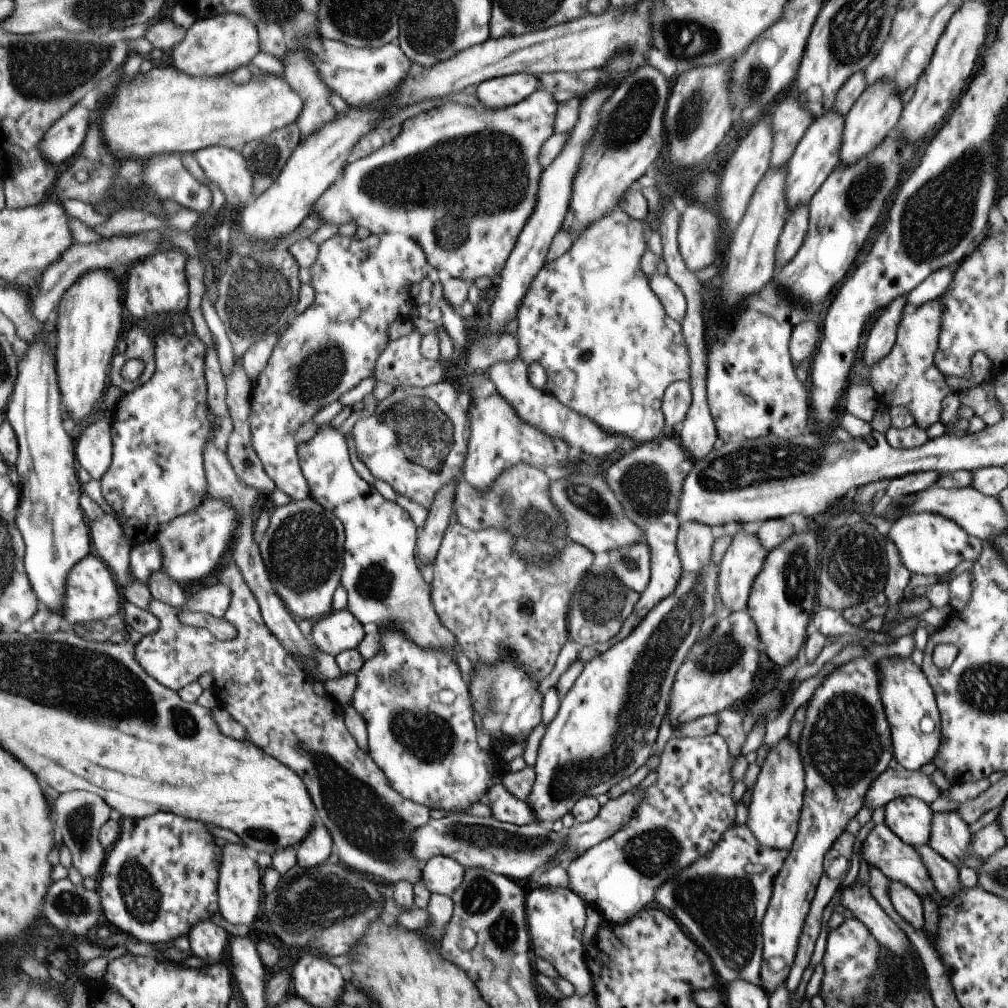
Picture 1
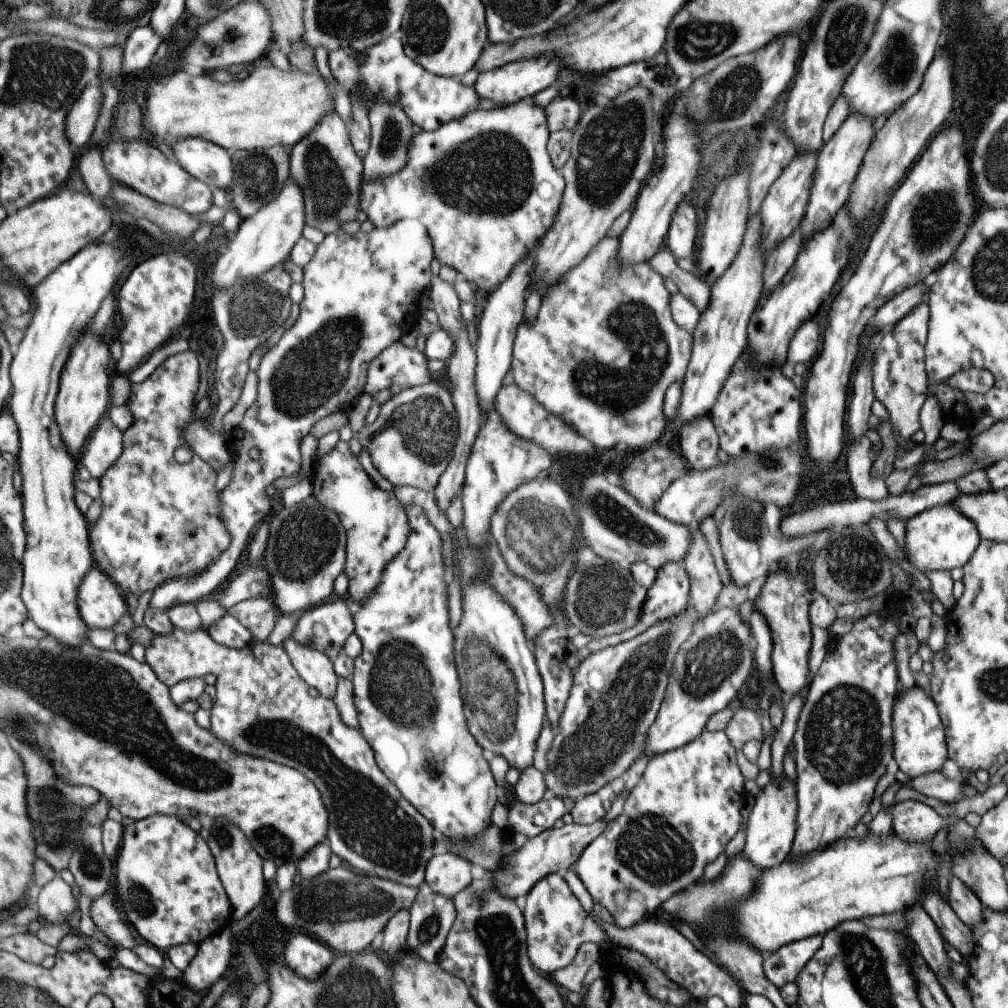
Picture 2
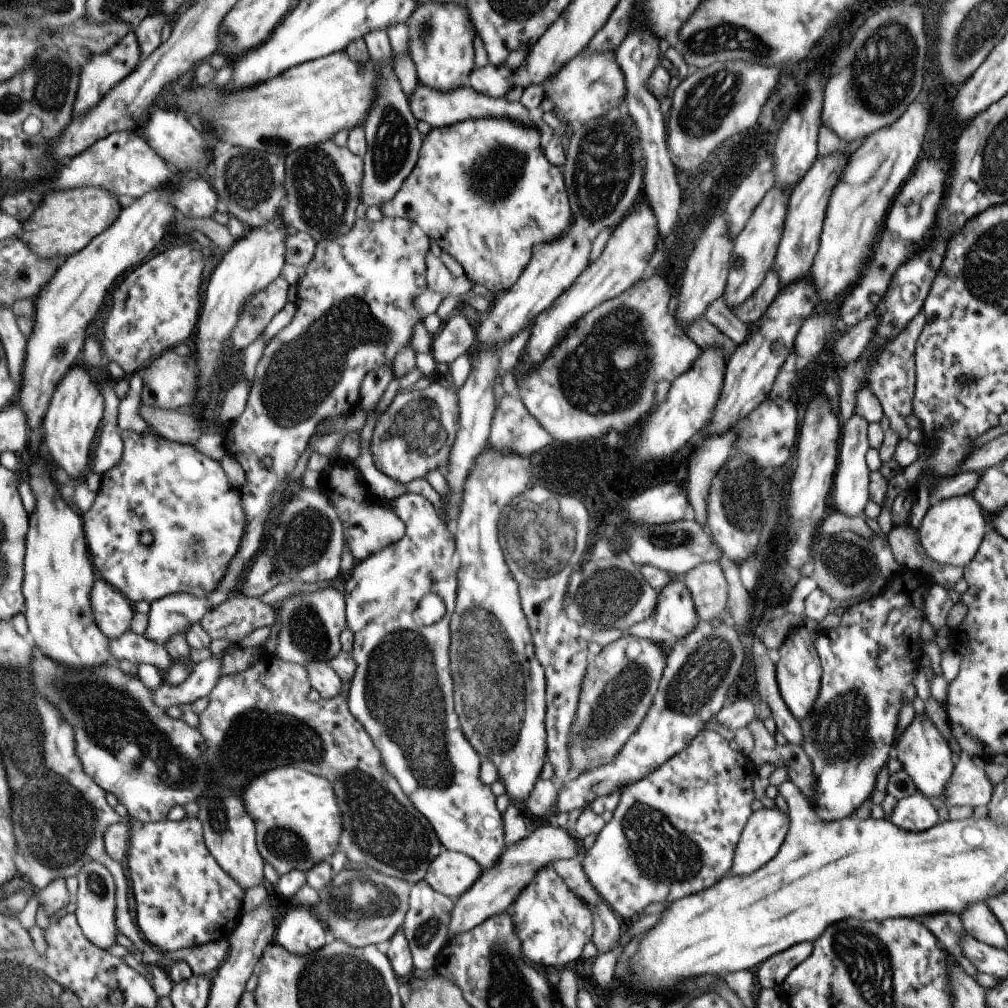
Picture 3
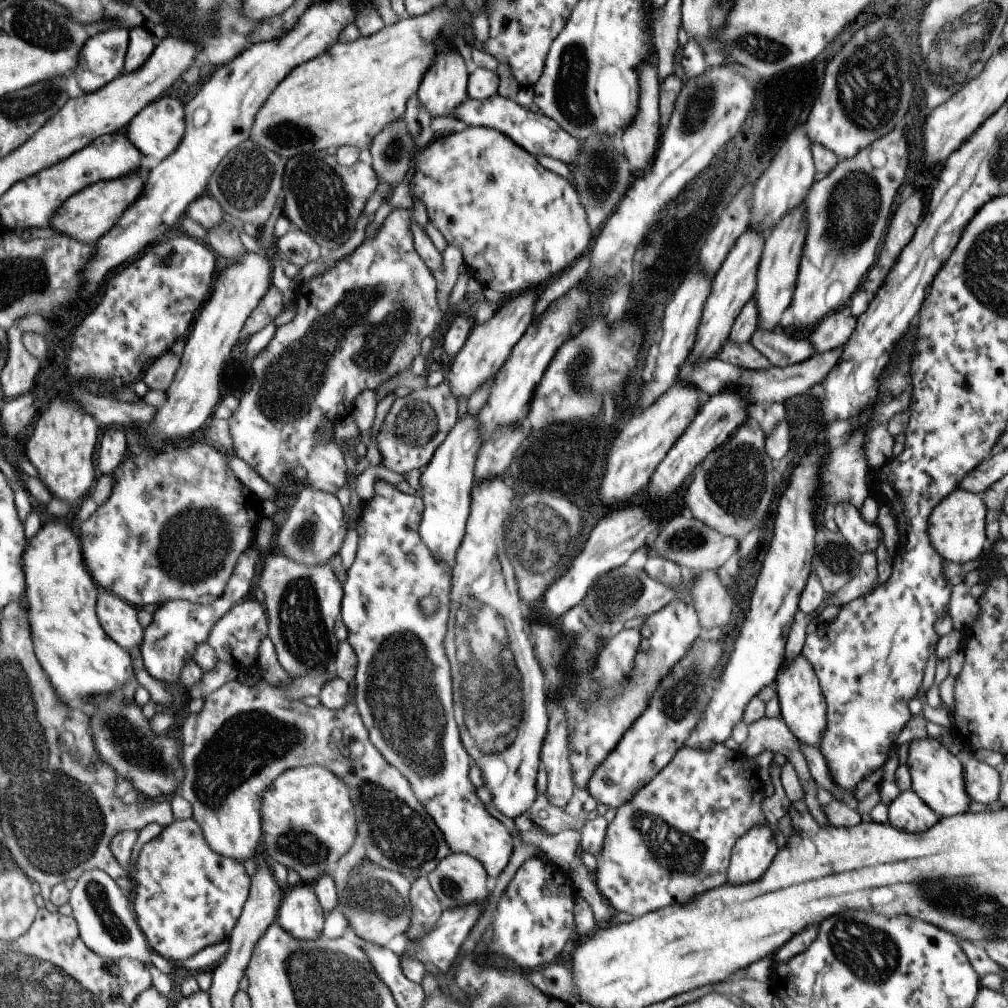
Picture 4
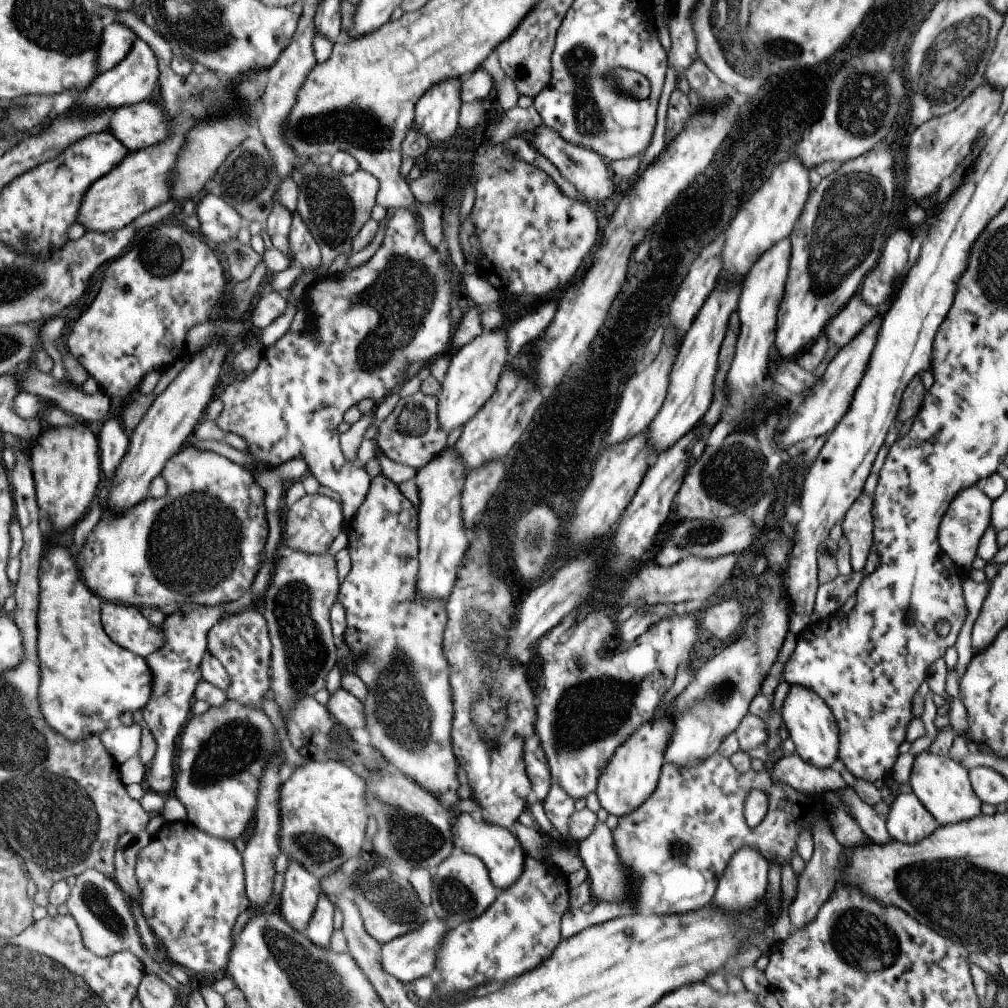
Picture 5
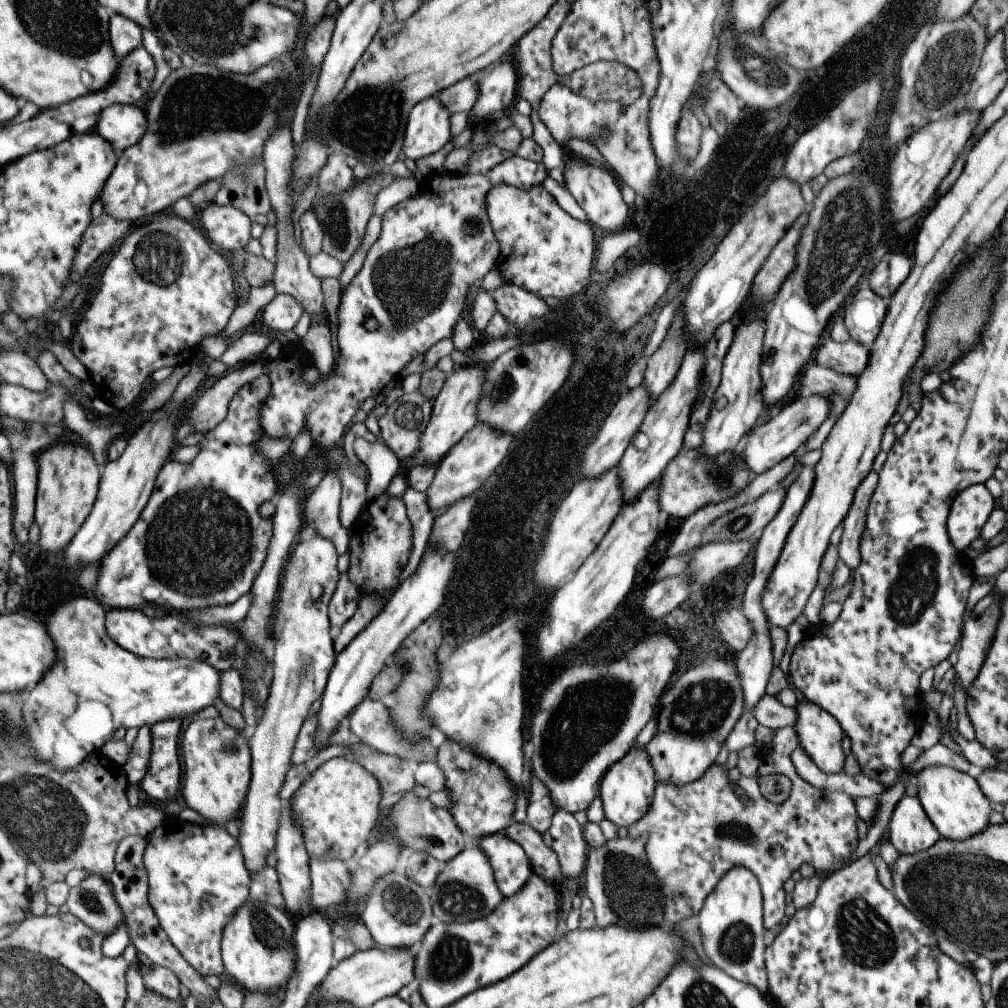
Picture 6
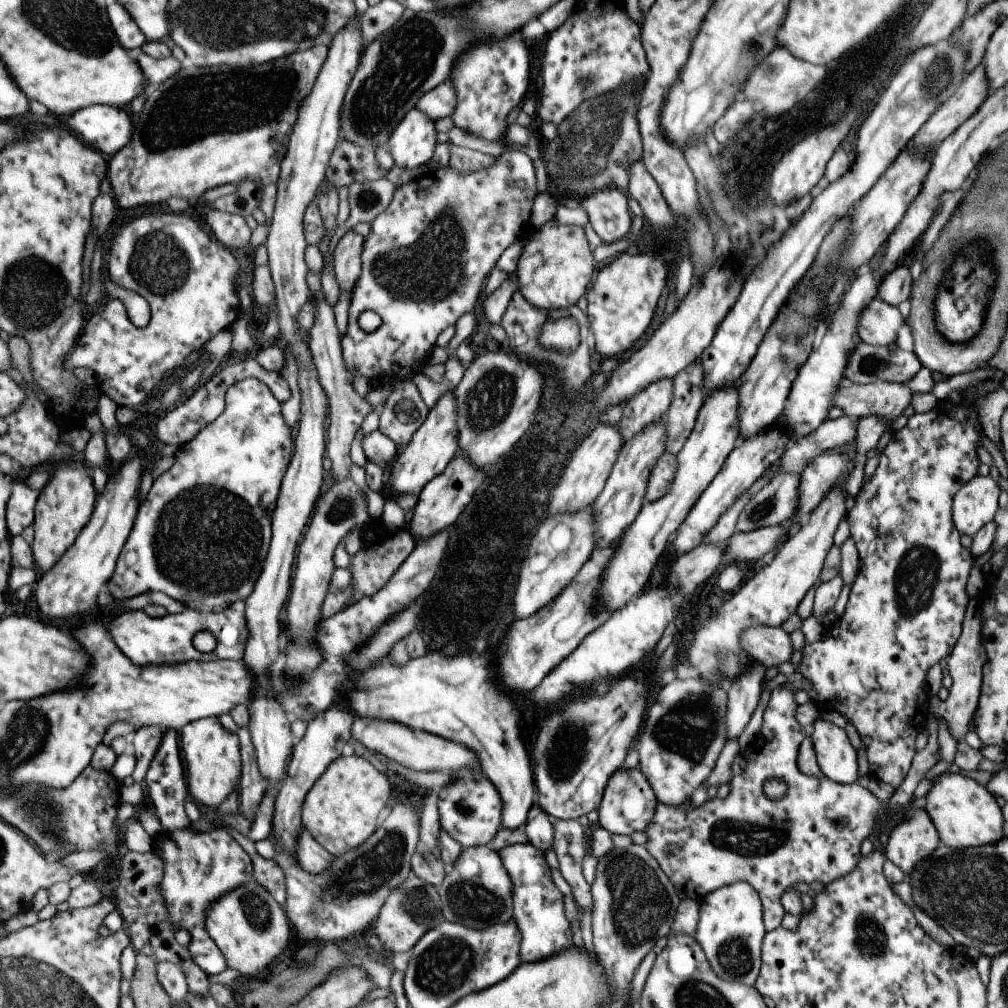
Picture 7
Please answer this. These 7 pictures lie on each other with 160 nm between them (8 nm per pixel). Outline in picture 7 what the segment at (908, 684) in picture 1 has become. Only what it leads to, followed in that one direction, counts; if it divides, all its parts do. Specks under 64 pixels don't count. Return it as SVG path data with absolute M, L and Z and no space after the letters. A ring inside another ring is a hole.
M946 771L935 777L922 799L923 807L937 831L941 844L946 847L965 848L996 844L1003 837L1001 824L1004 820L995 803L995 797L970 777Z

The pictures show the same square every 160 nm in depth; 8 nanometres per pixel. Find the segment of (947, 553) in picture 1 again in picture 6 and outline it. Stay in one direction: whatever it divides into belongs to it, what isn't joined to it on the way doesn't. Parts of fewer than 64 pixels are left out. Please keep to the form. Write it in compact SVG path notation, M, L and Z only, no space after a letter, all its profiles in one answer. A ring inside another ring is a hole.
M983 483L970 485L951 502L945 529L947 530L947 536L949 536L949 542L953 544L953 548L957 552L965 553L965 550L970 548L971 542L974 542L975 538L980 537L981 528L993 510L993 496L989 494L989 490L983 486Z

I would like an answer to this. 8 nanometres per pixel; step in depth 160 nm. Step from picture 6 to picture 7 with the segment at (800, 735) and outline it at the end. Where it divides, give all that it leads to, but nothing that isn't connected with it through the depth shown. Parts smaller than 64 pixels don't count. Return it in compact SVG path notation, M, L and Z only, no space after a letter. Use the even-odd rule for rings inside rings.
M815 719L811 739L817 766L825 777L838 783L852 783L857 778L856 751L845 731L829 721Z

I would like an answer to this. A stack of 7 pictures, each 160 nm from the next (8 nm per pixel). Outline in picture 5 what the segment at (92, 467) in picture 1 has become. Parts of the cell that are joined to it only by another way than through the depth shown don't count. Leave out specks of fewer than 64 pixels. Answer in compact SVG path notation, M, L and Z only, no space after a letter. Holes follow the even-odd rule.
M108 420L102 424L99 434L99 442L102 442L102 466L105 479L115 476L115 470L123 462L130 446L130 436L125 427L117 420Z

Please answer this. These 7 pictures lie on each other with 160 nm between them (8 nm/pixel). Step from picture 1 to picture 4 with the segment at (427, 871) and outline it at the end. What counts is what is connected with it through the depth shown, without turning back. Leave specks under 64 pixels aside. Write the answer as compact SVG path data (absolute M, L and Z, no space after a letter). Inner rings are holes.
M450 853L426 877L445 908L448 909L469 903L485 902L489 894L485 886L487 875L485 867L474 856L465 853Z

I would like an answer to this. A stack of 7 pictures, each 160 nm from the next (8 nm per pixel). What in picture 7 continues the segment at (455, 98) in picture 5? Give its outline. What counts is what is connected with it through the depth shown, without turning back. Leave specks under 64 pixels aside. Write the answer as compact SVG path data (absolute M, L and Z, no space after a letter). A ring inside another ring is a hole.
M415 107L399 123L387 150L396 166L417 168L433 158L437 143L442 139L435 128L435 121Z

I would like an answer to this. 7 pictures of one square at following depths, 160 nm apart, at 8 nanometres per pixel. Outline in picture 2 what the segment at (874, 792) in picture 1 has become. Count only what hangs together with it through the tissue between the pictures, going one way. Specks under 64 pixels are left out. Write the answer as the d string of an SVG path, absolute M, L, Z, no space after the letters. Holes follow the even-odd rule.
M933 771L910 778L907 785L899 784L901 787L909 787L920 794L920 799L929 797L948 803L963 797L962 786L967 785L967 782L949 780L943 777L939 771Z

